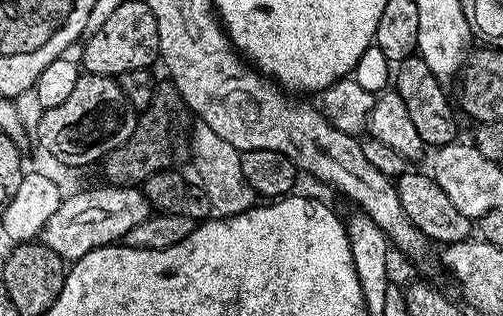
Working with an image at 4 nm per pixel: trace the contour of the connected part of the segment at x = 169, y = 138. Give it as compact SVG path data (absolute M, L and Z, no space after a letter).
M170 81L156 82L152 103L144 111L138 112L133 133L129 141L117 145L101 160L103 175L112 187L139 187L153 173L176 166L178 159L186 160L189 155L189 132L193 126L193 116L181 93Z

